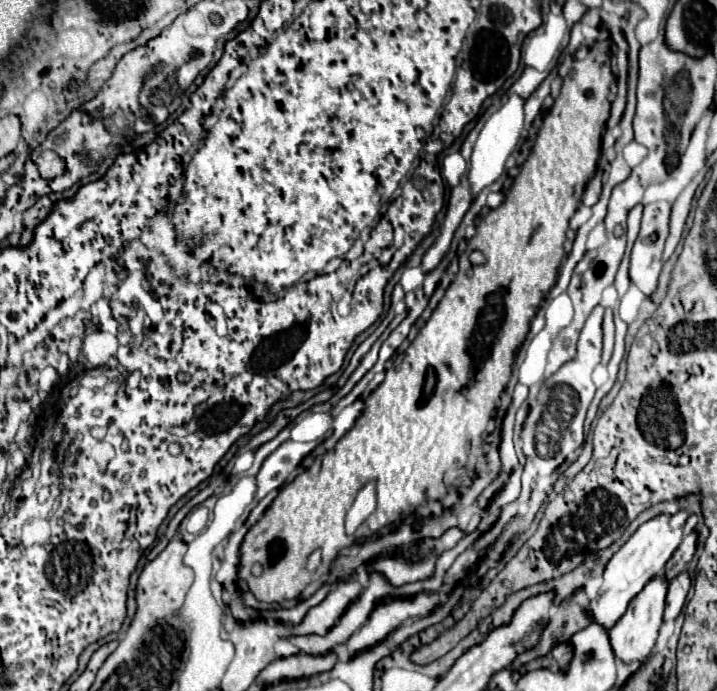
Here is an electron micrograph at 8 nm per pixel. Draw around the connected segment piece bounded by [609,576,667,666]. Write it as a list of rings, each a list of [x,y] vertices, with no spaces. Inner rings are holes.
[[[663,576],[653,578],[653,580],[647,582],[647,586],[631,600],[625,616],[609,630],[609,642],[611,642],[613,654],[615,654],[615,658],[621,660],[623,664],[631,666],[631,664],[645,664],[645,662],[647,662],[649,654],[653,652],[659,626],[661,626],[661,622],[663,622],[665,594],[667,594],[667,580],[665,580]]]

